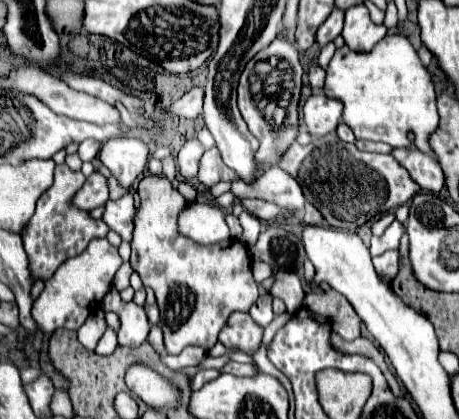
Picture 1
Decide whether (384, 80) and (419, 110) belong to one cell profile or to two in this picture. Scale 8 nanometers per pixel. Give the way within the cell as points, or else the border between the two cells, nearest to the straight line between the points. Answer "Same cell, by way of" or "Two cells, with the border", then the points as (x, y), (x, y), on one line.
Same cell, by way of (406, 92)

